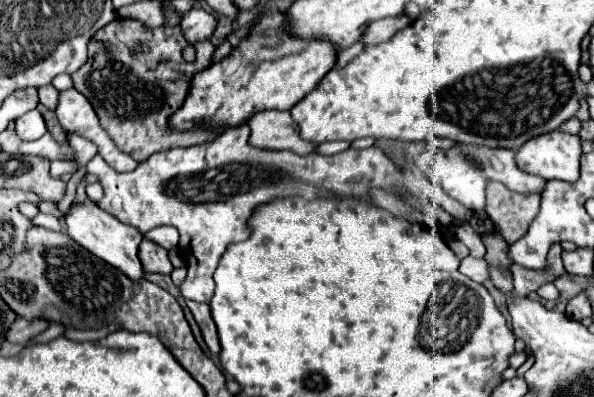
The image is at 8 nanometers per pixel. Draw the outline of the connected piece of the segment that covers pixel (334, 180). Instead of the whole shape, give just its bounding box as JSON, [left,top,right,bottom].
[88,125,402,303]

